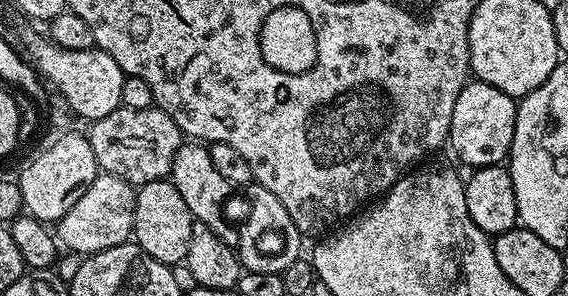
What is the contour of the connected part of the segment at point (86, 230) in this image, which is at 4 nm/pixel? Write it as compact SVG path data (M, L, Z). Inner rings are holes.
M99 173L74 206L57 221L57 241L71 253L89 256L102 250L127 243L132 236L136 191L124 179L108 173Z

